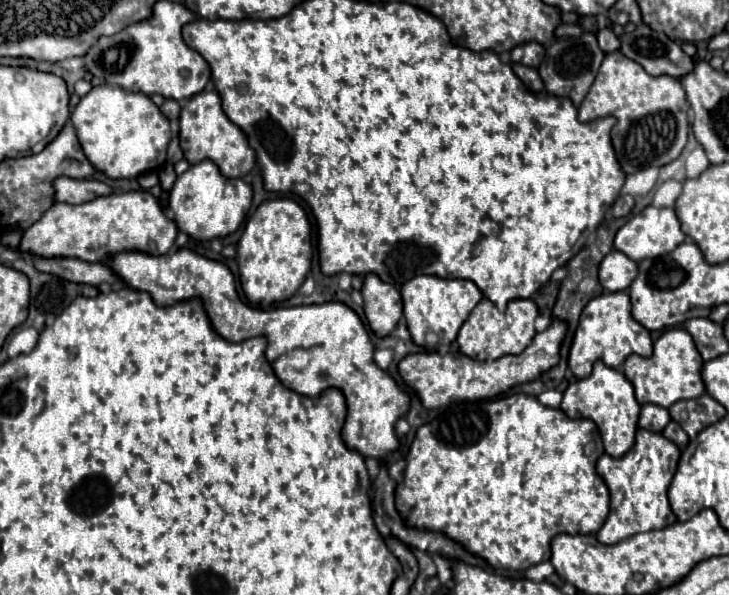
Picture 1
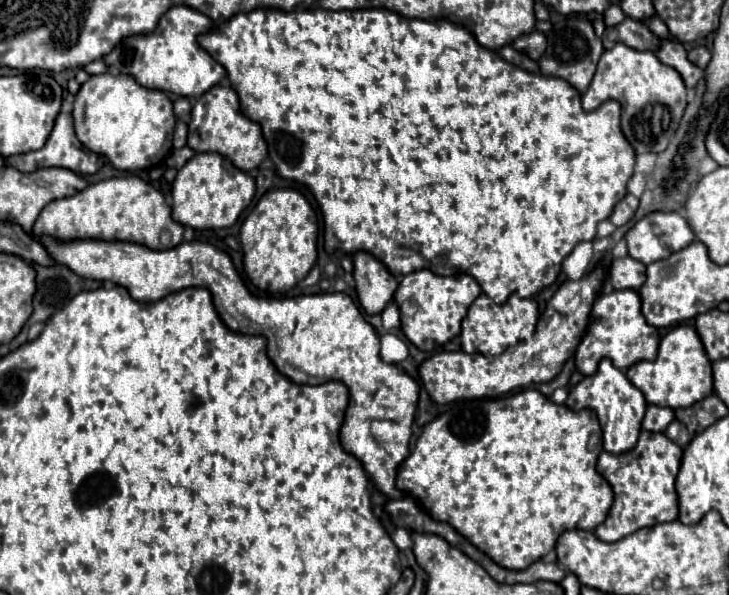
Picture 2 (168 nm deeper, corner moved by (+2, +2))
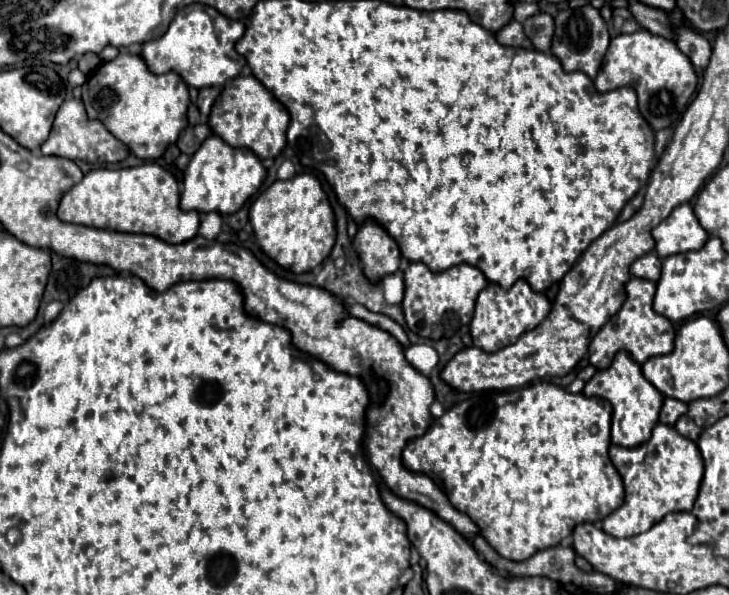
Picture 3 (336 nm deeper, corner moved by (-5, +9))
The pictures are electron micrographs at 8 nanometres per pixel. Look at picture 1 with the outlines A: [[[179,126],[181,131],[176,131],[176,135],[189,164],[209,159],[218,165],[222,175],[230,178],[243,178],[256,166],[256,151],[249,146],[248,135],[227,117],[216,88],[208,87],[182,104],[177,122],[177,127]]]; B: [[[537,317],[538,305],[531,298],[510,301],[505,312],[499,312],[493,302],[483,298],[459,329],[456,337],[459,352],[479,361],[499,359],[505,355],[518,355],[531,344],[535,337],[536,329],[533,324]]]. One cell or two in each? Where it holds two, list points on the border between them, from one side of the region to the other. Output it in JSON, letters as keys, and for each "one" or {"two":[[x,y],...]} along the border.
{"A":"one","B":"one"}

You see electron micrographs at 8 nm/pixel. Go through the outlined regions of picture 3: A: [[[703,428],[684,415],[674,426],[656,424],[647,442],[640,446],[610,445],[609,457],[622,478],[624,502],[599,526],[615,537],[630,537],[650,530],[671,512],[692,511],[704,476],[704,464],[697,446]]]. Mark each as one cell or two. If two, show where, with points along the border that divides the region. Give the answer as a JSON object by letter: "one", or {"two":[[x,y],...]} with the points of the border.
{"A":{"two":[[672,426],[682,435],[696,443]]}}

